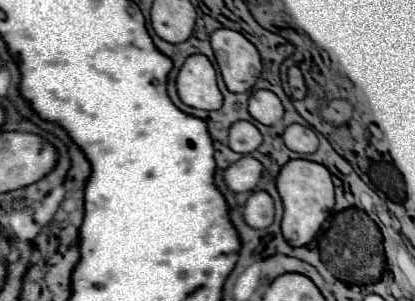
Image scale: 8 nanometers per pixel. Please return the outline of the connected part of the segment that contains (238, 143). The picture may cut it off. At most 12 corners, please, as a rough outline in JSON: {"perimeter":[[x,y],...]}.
{"perimeter":[[238,120],[230,128],[230,148],[250,154],[262,144],[260,130]]}

